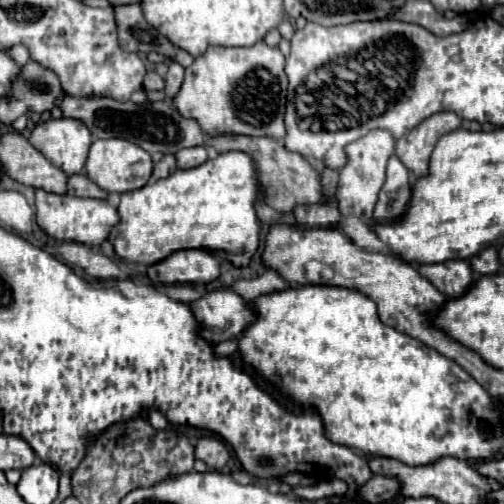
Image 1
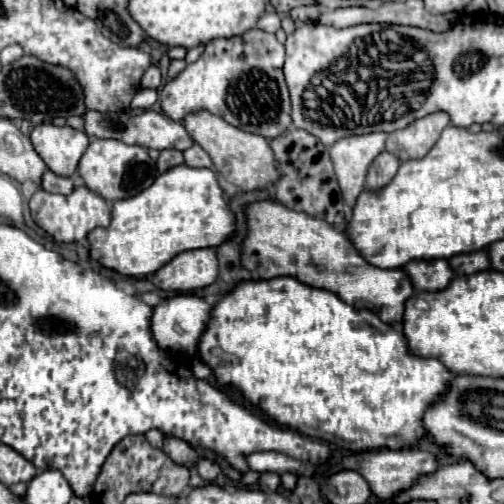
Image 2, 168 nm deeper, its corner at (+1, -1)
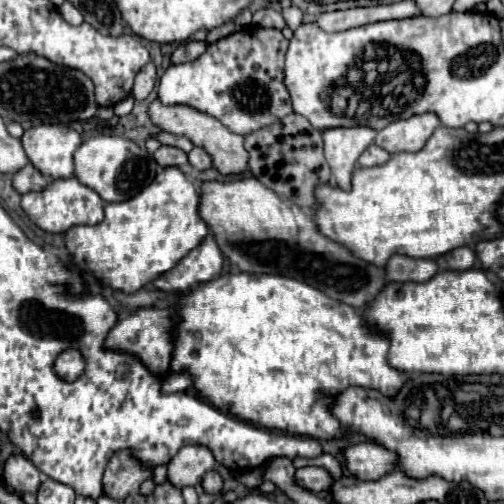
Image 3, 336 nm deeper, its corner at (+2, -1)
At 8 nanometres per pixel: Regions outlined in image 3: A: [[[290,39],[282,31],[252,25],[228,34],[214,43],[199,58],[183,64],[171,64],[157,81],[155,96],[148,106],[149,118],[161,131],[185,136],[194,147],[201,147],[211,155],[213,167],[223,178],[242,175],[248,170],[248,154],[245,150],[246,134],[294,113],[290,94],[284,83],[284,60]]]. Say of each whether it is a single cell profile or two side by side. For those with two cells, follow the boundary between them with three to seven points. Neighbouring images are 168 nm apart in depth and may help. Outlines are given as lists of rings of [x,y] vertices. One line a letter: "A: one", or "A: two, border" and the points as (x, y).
A: two, border (155, 97), (165, 104), (190, 105), (216, 117), (228, 129), (244, 136)

